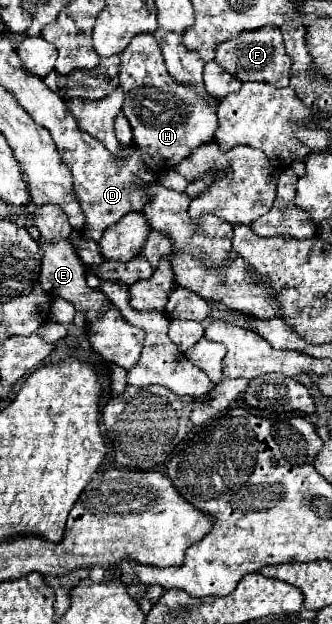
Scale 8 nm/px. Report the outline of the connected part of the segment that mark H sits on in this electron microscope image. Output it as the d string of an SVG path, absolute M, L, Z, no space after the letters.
M138 34L132 38L128 50L124 50L120 58L120 86L126 94L122 112L132 126L134 144L146 154L152 154L154 164L164 170L172 169L186 158L192 148L212 142L212 136L218 130L216 110L220 98L206 90L196 90L176 82L168 74L162 50L152 34Z

